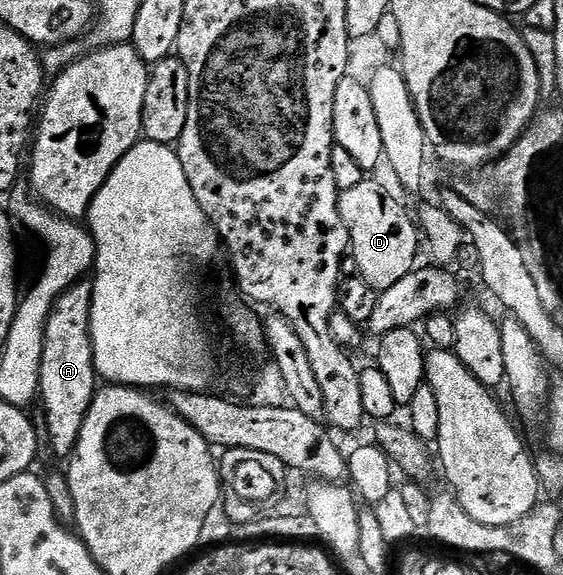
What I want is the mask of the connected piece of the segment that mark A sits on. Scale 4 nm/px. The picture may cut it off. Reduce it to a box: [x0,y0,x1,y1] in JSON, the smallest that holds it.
[39,278,97,458]

